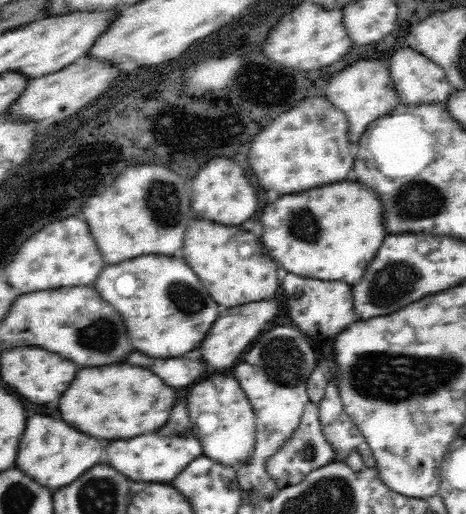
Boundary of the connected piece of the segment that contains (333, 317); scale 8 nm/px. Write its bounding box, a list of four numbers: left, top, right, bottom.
[280,273,356,341]

